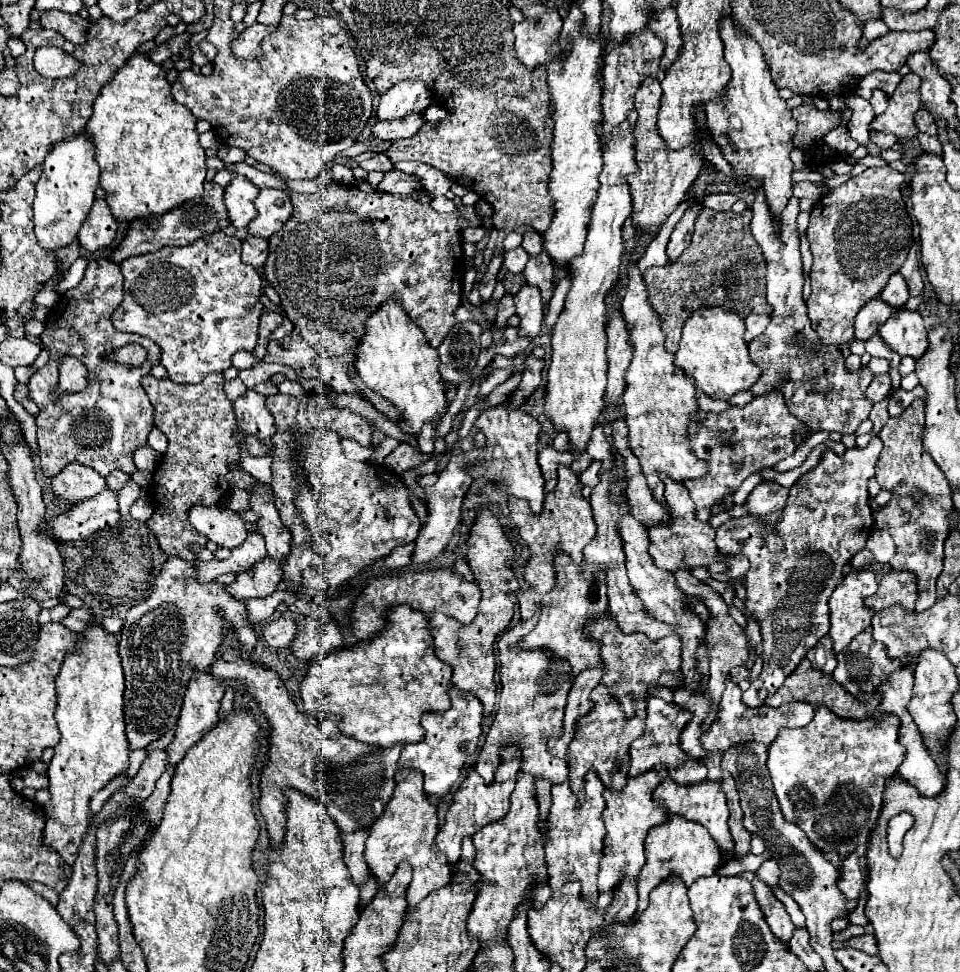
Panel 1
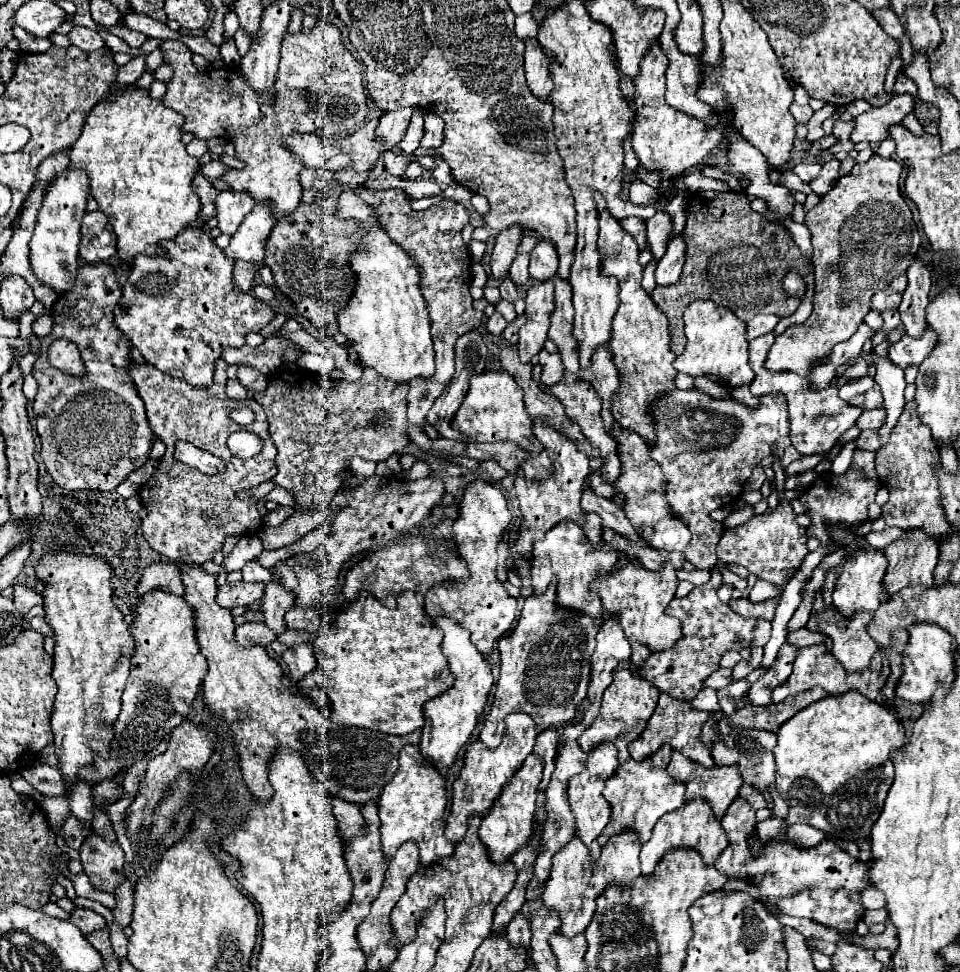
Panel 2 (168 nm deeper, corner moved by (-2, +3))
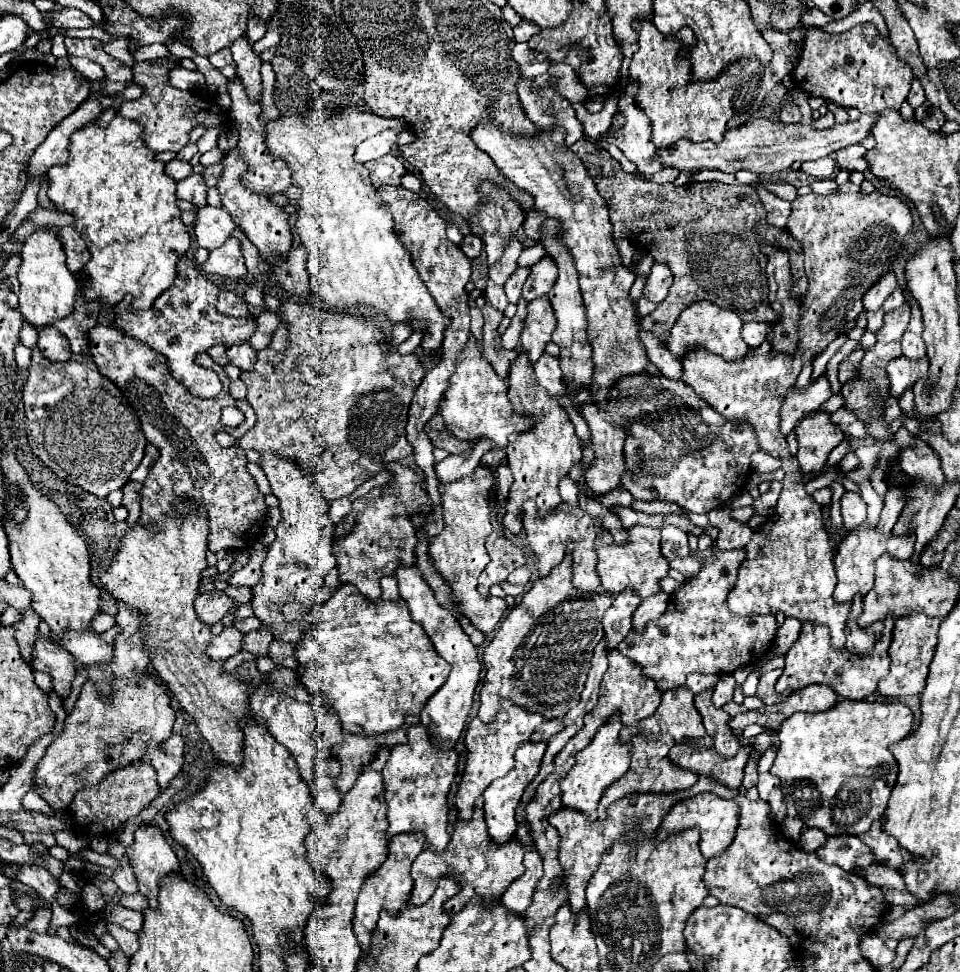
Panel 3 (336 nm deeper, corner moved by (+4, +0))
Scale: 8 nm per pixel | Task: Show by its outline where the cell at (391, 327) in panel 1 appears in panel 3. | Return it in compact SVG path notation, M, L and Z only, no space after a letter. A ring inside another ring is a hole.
M307 86L307 92L297 96L297 104L289 104L283 110L283 116L271 120L267 124L267 152L285 160L293 172L291 180L299 186L301 196L297 200L297 222L295 232L301 244L307 248L307 274L311 288L319 294L319 298L335 312L365 312L377 310L385 312L393 322L411 320L415 330L423 330L425 338L421 342L423 348L437 350L443 342L443 332L449 326L449 318L437 310L435 298L427 292L419 274L411 264L409 252L403 248L401 240L393 228L393 216L383 200L377 196L377 188L371 184L367 168L363 164L353 162L355 148L369 136L379 134L383 130L395 129L397 133L409 130L409 126L399 118L381 118L371 112L353 112L353 108L339 96L331 96L325 92L315 92Z

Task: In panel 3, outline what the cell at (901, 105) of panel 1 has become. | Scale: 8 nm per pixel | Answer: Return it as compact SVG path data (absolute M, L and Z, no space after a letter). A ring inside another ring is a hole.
M861 114L859 120L847 122L847 124L833 124L827 130L815 130L805 128L801 124L785 126L781 122L771 120L753 120L739 128L733 128L725 132L721 142L691 142L691 140L679 140L677 144L669 144L669 148L657 148L657 160L665 168L677 168L677 170L701 170L701 168L717 168L721 172L739 172L749 170L755 174L773 174L788 169L793 162L814 161L824 158L836 152L839 148L845 148L849 144L859 144L873 126L873 120L877 114Z

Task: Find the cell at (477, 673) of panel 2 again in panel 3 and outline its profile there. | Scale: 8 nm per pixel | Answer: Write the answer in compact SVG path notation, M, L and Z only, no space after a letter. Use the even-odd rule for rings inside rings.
M401 566L397 570L395 578L399 582L401 598L407 602L413 620L423 626L423 630L431 638L437 654L451 664L451 674L449 674L447 682L433 694L433 698L429 698L429 702L425 704L425 708L421 712L421 724L427 726L429 730L433 730L435 742L441 748L451 748L451 746L455 746L457 738L461 736L461 732L465 728L465 722L467 722L471 706L473 706L475 688L479 684L481 664L477 660L477 648L471 644L469 636L463 632L459 620L435 600L433 588L423 578L423 574L417 570L417 566Z

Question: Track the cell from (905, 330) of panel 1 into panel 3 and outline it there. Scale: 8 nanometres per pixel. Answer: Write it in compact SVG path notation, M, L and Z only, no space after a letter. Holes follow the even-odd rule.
M905 356L891 360L887 366L887 376L891 382L891 394L897 398L907 388L913 388L913 384L921 378L925 378L929 372L929 360L909 360Z

